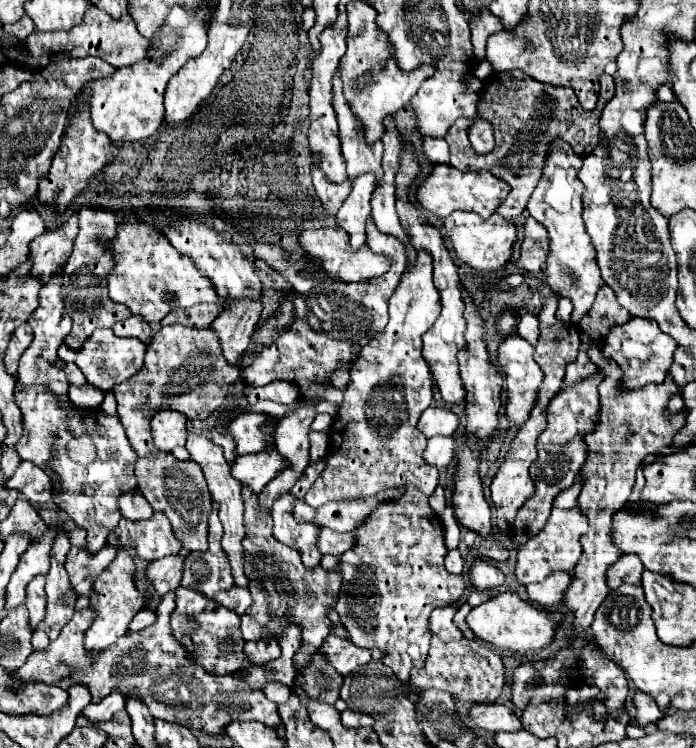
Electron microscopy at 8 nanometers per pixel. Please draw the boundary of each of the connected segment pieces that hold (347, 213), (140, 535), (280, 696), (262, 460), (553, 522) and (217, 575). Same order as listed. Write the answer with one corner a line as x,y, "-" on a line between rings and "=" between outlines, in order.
362,174
352,182
352,192
338,210
338,226
350,234
352,248
360,248
366,242
366,218
370,216
370,198
376,188
372,174
=
154,512
148,520
126,520
122,518
120,524
110,532
108,542
116,548
130,548
136,552
138,558
144,560
158,560
170,554
180,554
182,544
176,540
170,520
=
268,682
268,684
262,688
262,692
266,694
268,700
272,700
272,702
276,702
276,704
286,702
286,700
290,698
290,688
284,686
282,682
=
272,448
262,450
258,454
238,456
232,464
232,476
238,478
242,484
250,486
258,494
284,468
288,468
286,458
280,456
276,448
=
576,480
570,488
558,492
558,496
554,498
554,506
552,506
552,514
546,522
546,526
532,536
526,544
522,544
518,548
518,562
516,562
516,578
522,584
532,584
532,582
540,582
544,580
548,574
556,572
556,570
566,570
572,572
574,566
580,560
582,554
582,544
580,538
588,532
588,522
582,516
582,512
578,510
578,494
582,490
582,484
=
212,500
212,512
208,518
210,548
206,552
190,552
186,556
184,576
182,576
184,588
198,590
204,596
214,596
216,592
228,590
234,586
228,556
220,546
222,534
224,534
224,528
218,518
218,502

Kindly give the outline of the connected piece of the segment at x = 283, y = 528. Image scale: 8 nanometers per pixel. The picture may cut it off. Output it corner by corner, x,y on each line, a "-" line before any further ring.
284,492
280,498
276,498
272,506
272,518
274,518
274,536
278,542
292,546
300,552
302,562
308,568
314,568
320,564
320,550
318,550
318,536
320,526
316,524
300,524
292,518
296,496
290,492

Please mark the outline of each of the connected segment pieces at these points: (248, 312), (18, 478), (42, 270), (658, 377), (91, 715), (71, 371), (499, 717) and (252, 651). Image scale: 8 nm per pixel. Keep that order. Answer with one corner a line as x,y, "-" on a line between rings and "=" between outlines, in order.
262,296
232,300
212,322
212,330
218,332
222,353
228,364
238,366
250,346
250,334
260,320
=
20,462
14,476
4,482
4,488
20,492
24,500
34,506
46,504
52,498
50,476
42,468
36,468
32,462
=
72,214
58,228
42,232
30,244
30,260
32,274
48,282
48,276
60,268
72,254
72,244
78,234
78,214
=
630,318
622,326
612,326
608,336
604,338
604,358
614,360
620,366
624,374
620,386
624,390
638,390
646,384
660,384
666,378
666,372
672,364
674,350
674,340
668,334
664,334
654,320
648,318
=
112,690
100,704
88,704
88,708
84,708
84,716
88,716
88,720
92,720
94,724
106,722
122,708
124,708
124,694
120,690
=
62,362
60,366
64,368
70,384
76,384
76,386
84,386
84,384
86,384
86,378
84,378
84,374
80,372
80,368
78,368
76,364
66,364
66,362
=
476,704
470,710
470,718
490,732
516,732
522,728
520,716
502,704
=
264,638
244,644
244,654
252,664
266,664
280,656
280,646
274,638

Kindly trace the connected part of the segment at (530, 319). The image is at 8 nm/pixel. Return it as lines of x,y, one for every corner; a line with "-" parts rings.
524,312
520,322
518,322
518,334
524,336
524,340
528,340
530,344
536,344
538,340
538,320
534,314

